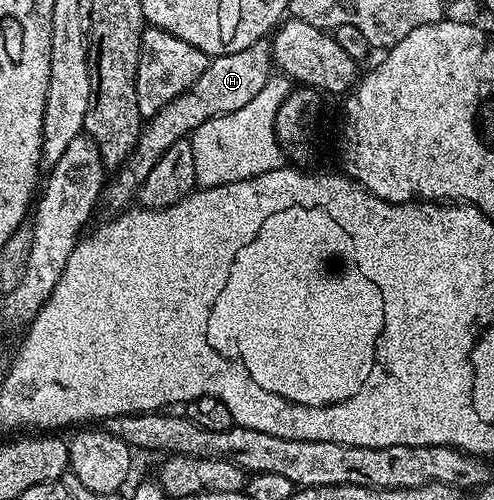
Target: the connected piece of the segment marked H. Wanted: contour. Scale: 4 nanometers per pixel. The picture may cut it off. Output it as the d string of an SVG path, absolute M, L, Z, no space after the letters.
M266 42L253 44L244 50L236 50L236 54L213 57L200 74L200 78L196 78L196 82L192 82L188 90L172 98L172 102L168 102L155 116L149 117L148 122L143 123L138 145L131 152L129 160L115 171L118 172L115 176L113 173L109 177L105 185L104 204L110 208L118 208L117 210L125 209L137 197L144 178L148 178L148 170L156 166L156 162L164 154L164 150L168 150L168 146L189 137L190 133L204 122L217 116L227 116L232 114L232 110L248 106L248 102L252 102L252 98L256 98L256 94L264 90L271 75L272 48Z

